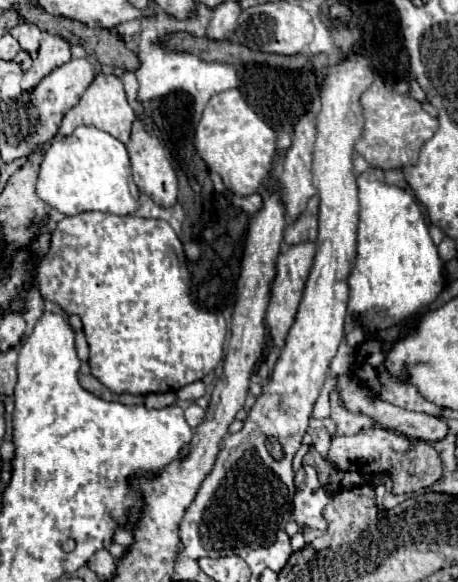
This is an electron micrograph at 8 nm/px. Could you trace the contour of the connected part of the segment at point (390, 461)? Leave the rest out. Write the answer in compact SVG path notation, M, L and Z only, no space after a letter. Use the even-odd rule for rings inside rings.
M361 430L355 436L337 436L331 442L329 462L339 470L359 470L359 472L391 472L393 474L393 492L413 492L423 486L431 486L441 478L441 458L439 454L423 440L411 444L407 438L393 434L391 430Z

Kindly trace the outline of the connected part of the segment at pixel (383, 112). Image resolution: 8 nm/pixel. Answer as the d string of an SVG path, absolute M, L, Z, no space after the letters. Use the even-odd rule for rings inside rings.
M375 78L371 88L361 96L363 108L363 134L355 144L355 150L371 164L383 170L401 168L405 164L415 164L421 146L437 132L437 118L429 116L421 104L409 94L393 94L391 88Z

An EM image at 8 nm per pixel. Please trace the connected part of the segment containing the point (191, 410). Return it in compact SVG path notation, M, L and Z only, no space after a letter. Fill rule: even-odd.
M189 404L189 406L185 408L185 418L187 418L187 424L189 424L191 428L195 428L195 426L203 420L203 416L205 416L205 410L199 408L197 404Z

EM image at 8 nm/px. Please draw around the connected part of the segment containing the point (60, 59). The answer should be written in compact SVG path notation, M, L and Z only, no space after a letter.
M43 34L43 42L37 54L37 60L33 62L33 66L25 72L23 80L21 80L21 88L23 90L33 90L35 84L45 78L51 70L67 64L71 60L71 42L65 40L63 36L55 36L55 34Z

